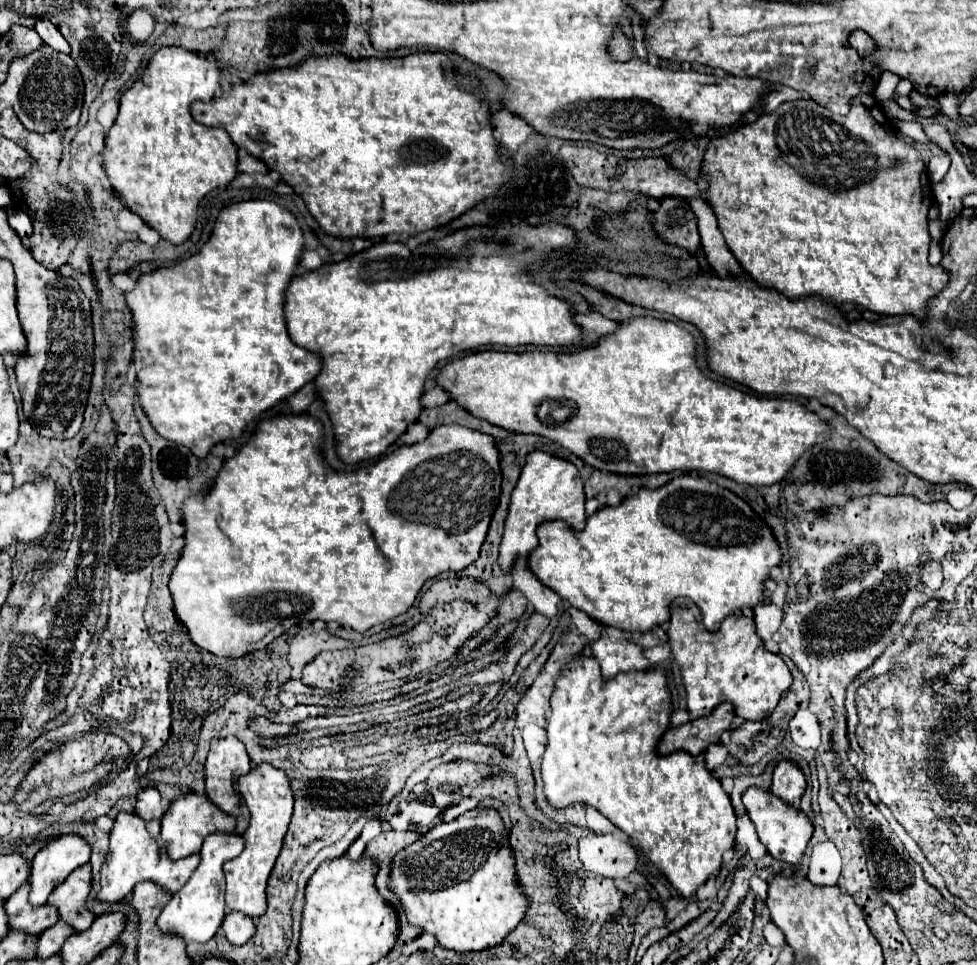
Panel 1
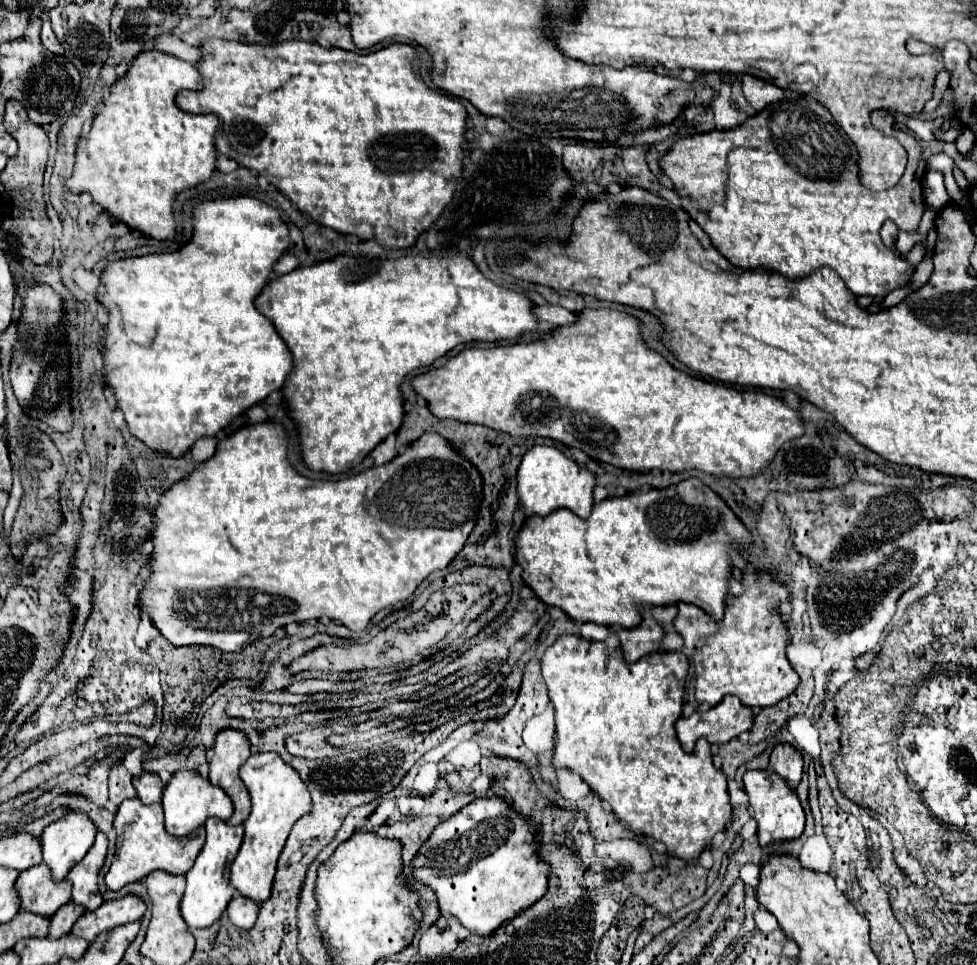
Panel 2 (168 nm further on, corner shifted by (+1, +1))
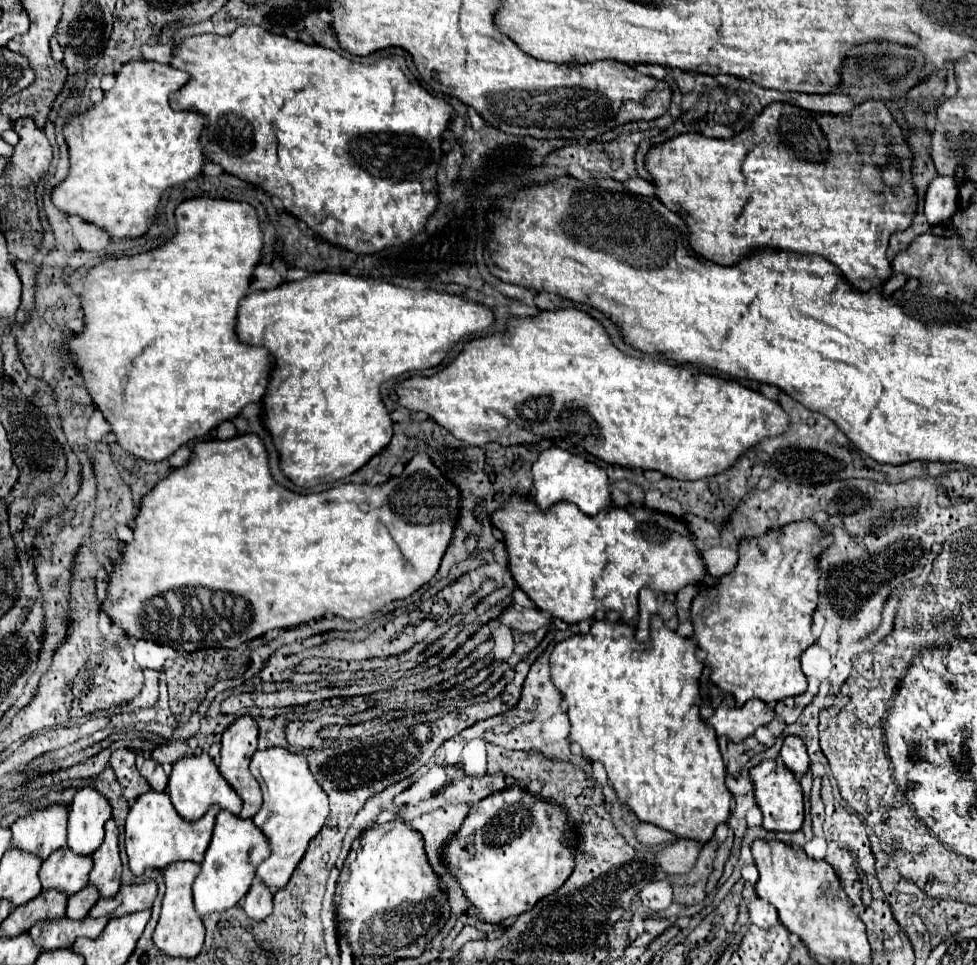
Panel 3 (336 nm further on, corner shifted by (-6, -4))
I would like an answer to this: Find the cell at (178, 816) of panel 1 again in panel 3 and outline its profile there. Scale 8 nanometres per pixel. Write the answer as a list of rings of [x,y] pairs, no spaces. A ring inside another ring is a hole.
[[[206,752],[184,756],[184,758],[176,760],[172,764],[172,770],[168,776],[166,792],[170,794],[172,804],[178,810],[178,814],[190,822],[202,818],[202,814],[210,808],[210,804],[218,804],[220,808],[230,810],[232,814],[240,814],[240,810],[242,810],[242,798],[238,798],[236,790],[220,776],[218,766],[214,764],[214,760]]]

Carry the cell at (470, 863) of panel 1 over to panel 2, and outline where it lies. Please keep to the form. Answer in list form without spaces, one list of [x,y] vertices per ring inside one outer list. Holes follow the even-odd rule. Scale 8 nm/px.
[[[501,797],[475,799],[435,827],[429,841],[421,845],[413,859],[413,877],[435,893],[441,917],[455,915],[471,933],[489,937],[501,923],[531,907],[533,901],[539,901],[547,891],[547,865],[537,857],[537,843],[531,827],[533,825],[527,825],[523,817],[511,813],[511,807]]]

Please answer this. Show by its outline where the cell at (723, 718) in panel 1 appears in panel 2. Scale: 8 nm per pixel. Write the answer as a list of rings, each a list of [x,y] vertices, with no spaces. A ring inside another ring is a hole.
[[[723,697],[723,701],[709,711],[693,713],[691,717],[681,717],[675,723],[677,739],[681,747],[691,753],[697,739],[705,737],[709,743],[727,743],[749,731],[753,723],[753,713],[737,697]],[[741,707],[741,711],[739,711]]]

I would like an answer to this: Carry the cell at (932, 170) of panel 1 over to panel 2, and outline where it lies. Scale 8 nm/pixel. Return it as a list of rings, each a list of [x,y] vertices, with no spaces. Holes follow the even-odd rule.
[[[933,169],[927,171],[925,181],[923,181],[923,197],[925,197],[925,203],[935,209],[941,209],[945,203],[951,201],[943,185],[943,173],[933,171]]]

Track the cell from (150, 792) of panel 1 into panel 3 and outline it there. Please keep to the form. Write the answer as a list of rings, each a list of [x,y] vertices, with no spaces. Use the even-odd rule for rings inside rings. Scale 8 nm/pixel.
[[[138,754],[136,764],[138,764],[140,774],[150,782],[152,790],[158,790],[158,792],[166,790],[168,776],[166,776],[166,772],[164,772],[164,768],[162,768],[160,762],[156,762],[156,760],[152,760],[152,758],[146,758],[144,754]]]

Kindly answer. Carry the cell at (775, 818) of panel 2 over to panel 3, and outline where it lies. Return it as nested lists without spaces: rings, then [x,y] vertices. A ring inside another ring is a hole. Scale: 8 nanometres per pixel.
[[[762,760],[758,766],[750,770],[754,792],[756,792],[756,804],[762,808],[764,822],[762,826],[766,830],[776,832],[796,832],[802,828],[804,822],[804,804],[802,804],[802,788],[798,778],[792,770],[786,770],[780,760]]]

